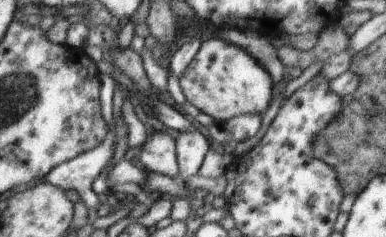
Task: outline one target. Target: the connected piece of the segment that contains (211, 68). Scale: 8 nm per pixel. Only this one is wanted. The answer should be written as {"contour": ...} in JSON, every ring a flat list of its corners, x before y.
{"contour":[[212,36,201,44,179,82,189,104,212,116,215,122,242,114,262,115,272,98,272,76,246,50]]}

